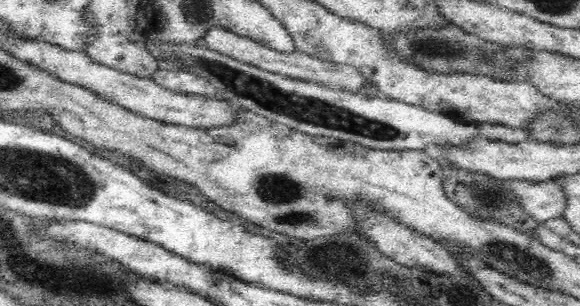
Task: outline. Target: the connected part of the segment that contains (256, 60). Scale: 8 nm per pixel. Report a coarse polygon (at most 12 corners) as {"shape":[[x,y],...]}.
{"shape":[[220,26],[205,46],[263,70],[355,93],[351,65],[262,45]]}

